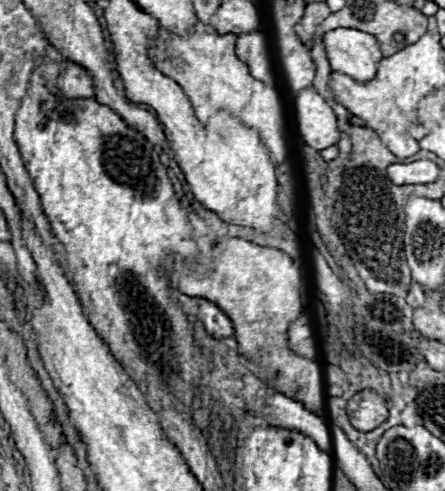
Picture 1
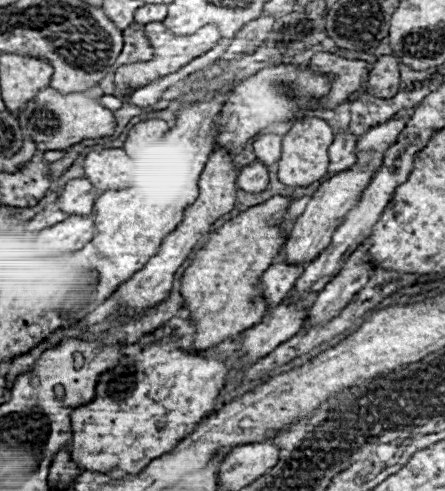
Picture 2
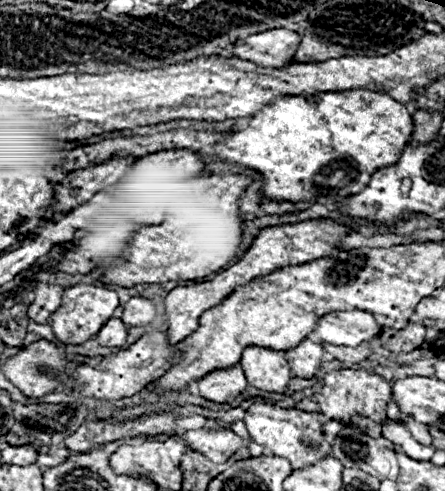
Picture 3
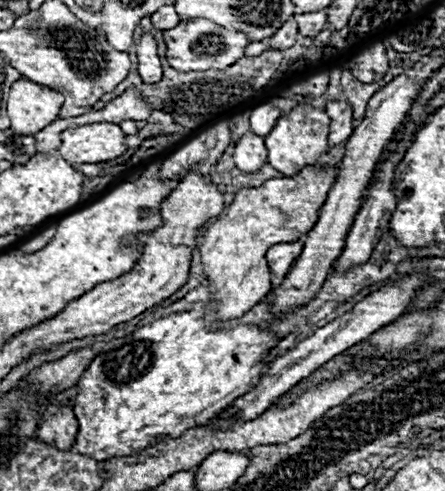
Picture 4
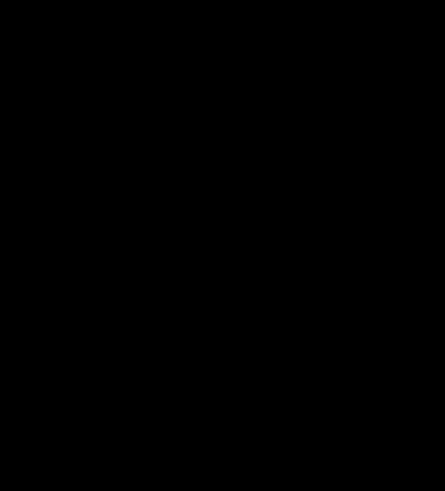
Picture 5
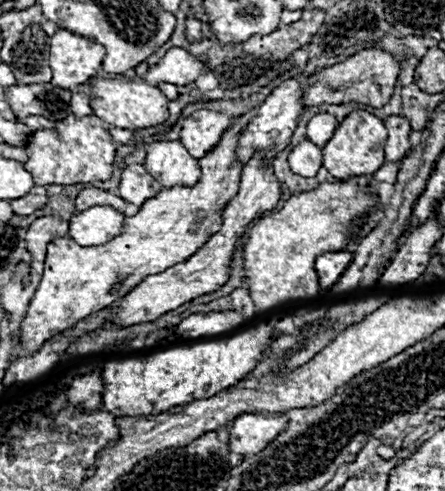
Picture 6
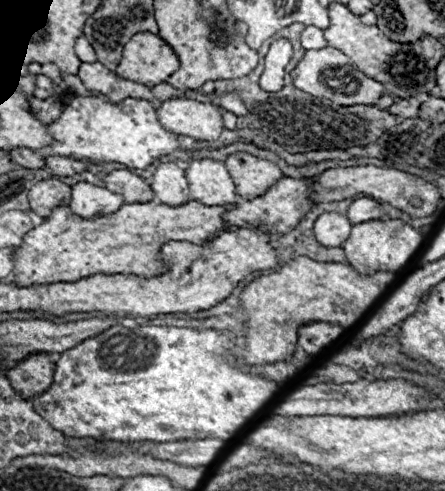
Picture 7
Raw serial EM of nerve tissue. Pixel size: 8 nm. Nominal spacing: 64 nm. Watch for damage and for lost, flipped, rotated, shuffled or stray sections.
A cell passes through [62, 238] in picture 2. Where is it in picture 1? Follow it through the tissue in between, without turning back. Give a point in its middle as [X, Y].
[254, 47]

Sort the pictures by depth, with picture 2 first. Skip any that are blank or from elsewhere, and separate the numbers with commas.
2, 3, 6, 4, 7, 1

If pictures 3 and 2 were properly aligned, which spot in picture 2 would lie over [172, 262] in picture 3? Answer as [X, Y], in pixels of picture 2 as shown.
[243, 233]

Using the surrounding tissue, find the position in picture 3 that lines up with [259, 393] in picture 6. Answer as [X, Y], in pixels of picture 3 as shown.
[258, 78]

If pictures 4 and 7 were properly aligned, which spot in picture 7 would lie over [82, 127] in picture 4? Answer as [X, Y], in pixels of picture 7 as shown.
[187, 97]

